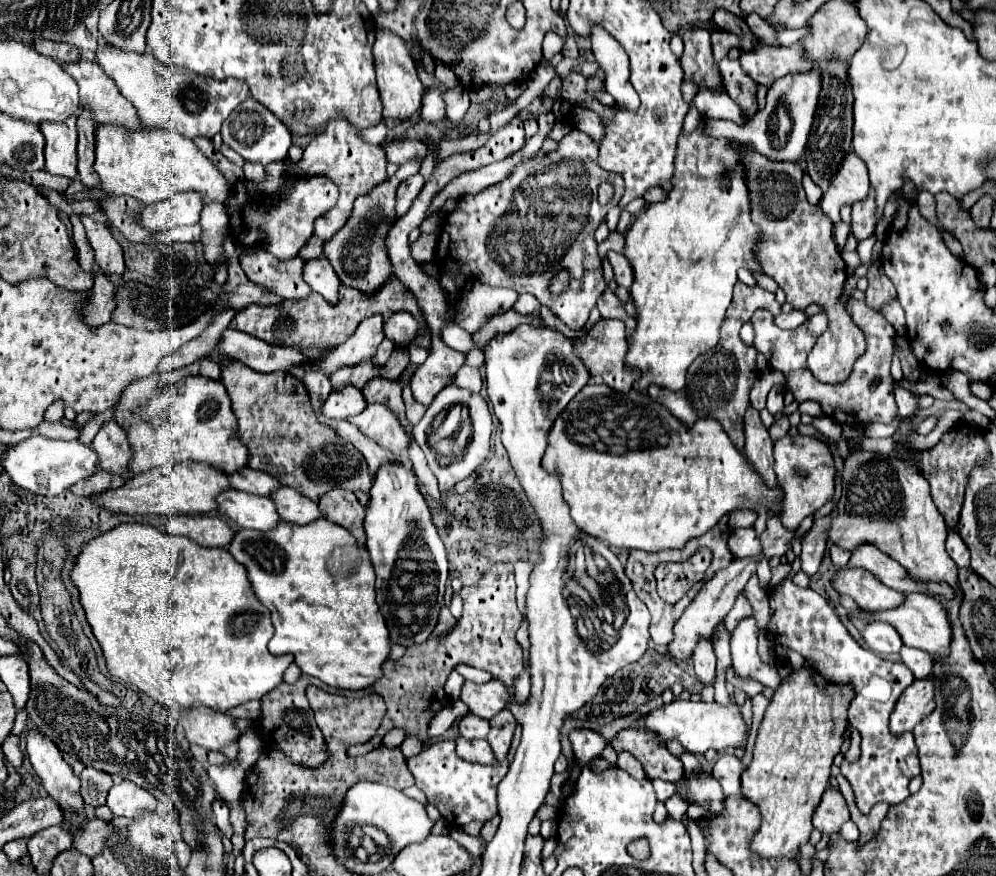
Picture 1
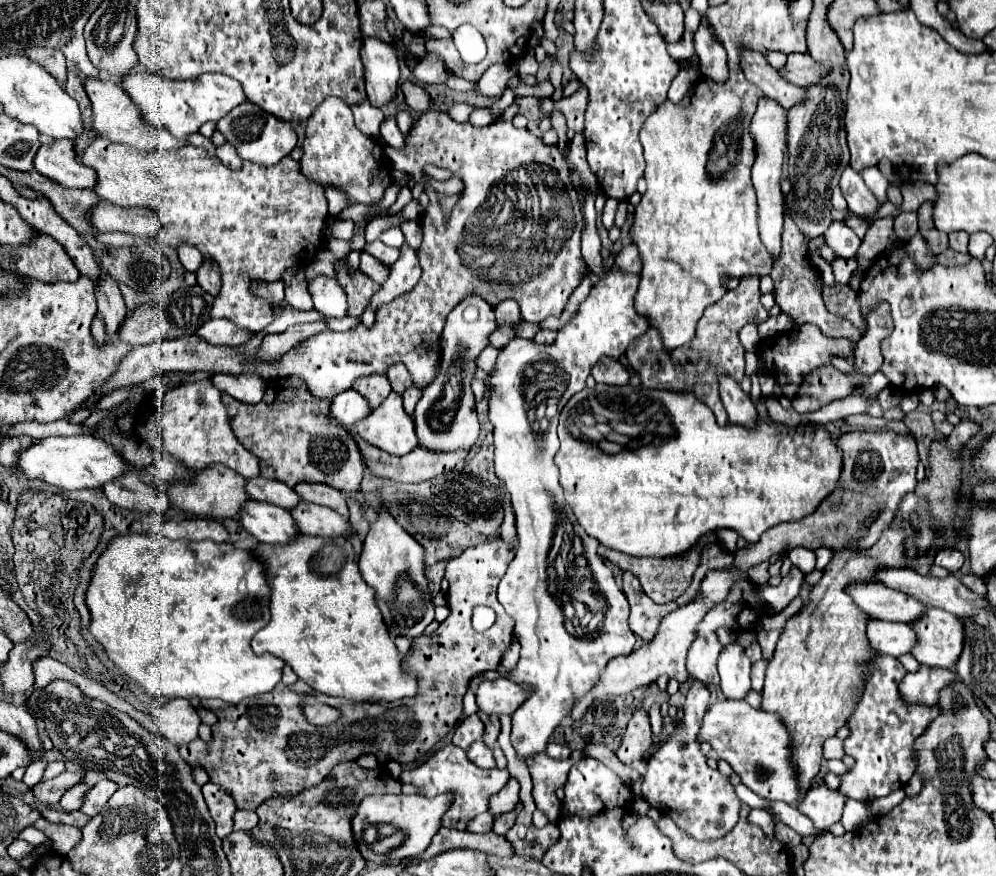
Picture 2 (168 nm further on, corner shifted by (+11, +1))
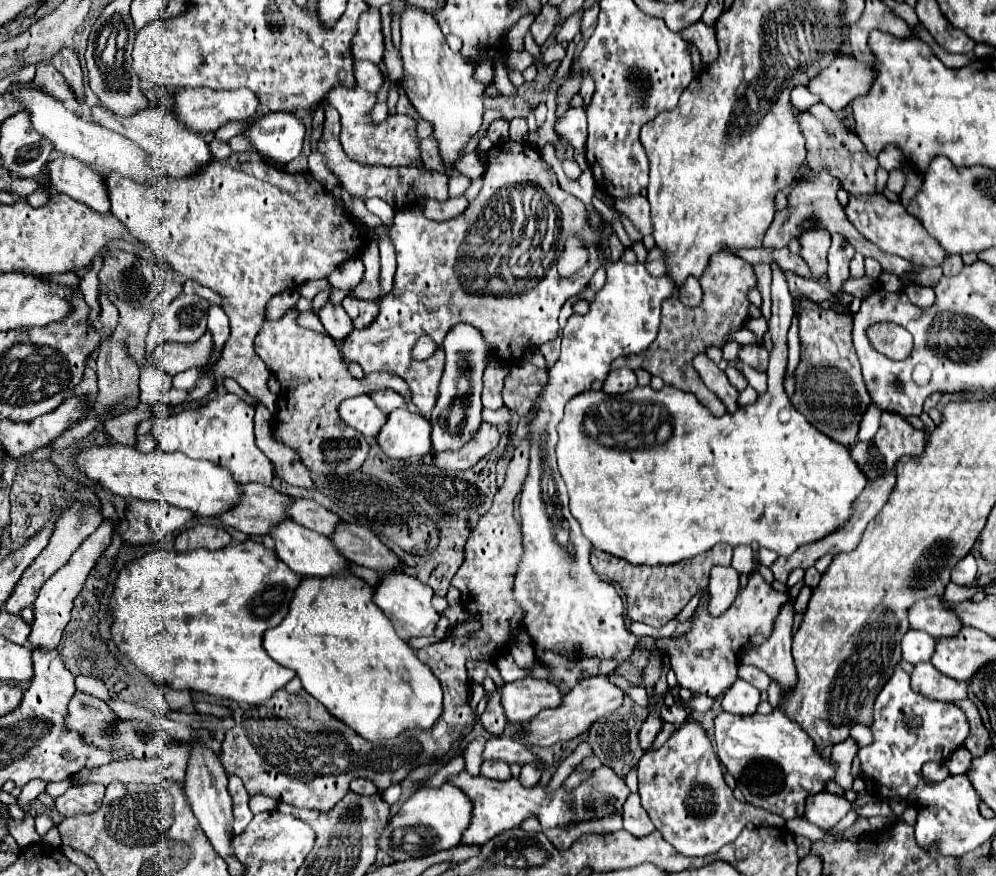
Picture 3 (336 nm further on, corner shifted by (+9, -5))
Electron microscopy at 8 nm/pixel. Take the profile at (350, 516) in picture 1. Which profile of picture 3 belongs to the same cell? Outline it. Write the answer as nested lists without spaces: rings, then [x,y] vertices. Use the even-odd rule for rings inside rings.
[[[262,405],[256,407],[254,423],[256,423],[256,427],[254,427],[254,431],[256,431],[256,445],[272,461],[274,475],[278,479],[290,483],[290,485],[314,489],[314,483],[310,479],[310,471],[300,461],[296,451],[292,451],[290,447],[286,447],[284,443],[280,443],[272,435],[272,429],[270,429],[272,427],[272,415],[266,411],[266,407],[262,407]]]

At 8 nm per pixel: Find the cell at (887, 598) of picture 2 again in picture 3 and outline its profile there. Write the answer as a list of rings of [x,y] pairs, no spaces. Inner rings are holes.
[[[940,597],[920,599],[914,603],[914,607],[908,611],[910,627],[926,631],[928,635],[940,639],[940,637],[954,637],[962,629],[962,621],[958,615],[942,603]]]

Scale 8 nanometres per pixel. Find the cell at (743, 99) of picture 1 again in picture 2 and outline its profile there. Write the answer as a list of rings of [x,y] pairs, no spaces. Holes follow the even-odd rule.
[[[700,25],[694,33],[694,49],[700,57],[702,73],[716,83],[724,83],[728,79],[726,49],[720,43],[716,43],[706,25]]]

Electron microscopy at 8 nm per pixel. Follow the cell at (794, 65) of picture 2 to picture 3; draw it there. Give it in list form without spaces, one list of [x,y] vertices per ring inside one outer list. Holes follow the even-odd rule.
[[[838,57],[830,67],[820,71],[816,79],[810,81],[808,89],[822,97],[822,103],[832,111],[842,111],[856,97],[870,91],[876,79],[876,69],[860,63],[852,57]]]

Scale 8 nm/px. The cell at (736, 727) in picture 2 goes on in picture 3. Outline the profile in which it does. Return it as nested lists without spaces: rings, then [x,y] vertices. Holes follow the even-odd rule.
[[[774,709],[768,715],[756,713],[750,719],[722,711],[716,717],[716,753],[748,803],[784,819],[802,817],[806,797],[826,791],[826,785],[836,775],[832,757],[822,757],[810,735],[786,717],[782,709]]]

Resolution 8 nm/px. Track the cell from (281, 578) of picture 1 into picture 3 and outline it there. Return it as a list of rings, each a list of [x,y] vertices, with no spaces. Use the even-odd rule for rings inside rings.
[[[302,579],[286,619],[264,633],[268,655],[280,665],[294,669],[304,689],[318,699],[330,715],[346,723],[366,741],[394,739],[408,729],[428,731],[442,715],[442,689],[438,677],[400,639],[392,621],[374,603],[374,589],[358,579]]]

